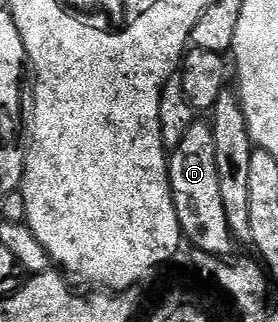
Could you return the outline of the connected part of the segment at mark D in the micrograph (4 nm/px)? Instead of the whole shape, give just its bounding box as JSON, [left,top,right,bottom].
[168,120,235,257]

